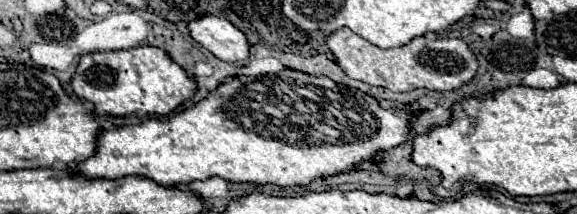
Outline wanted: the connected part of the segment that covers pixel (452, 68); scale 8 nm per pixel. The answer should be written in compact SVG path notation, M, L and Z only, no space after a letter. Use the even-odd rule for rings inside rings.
M340 29L328 37L326 45L336 55L338 65L346 71L346 75L368 85L386 87L390 91L412 91L418 87L432 91L452 91L464 83L470 83L478 73L478 59L464 39L430 41L426 37L416 37L402 47L380 49L350 29Z

